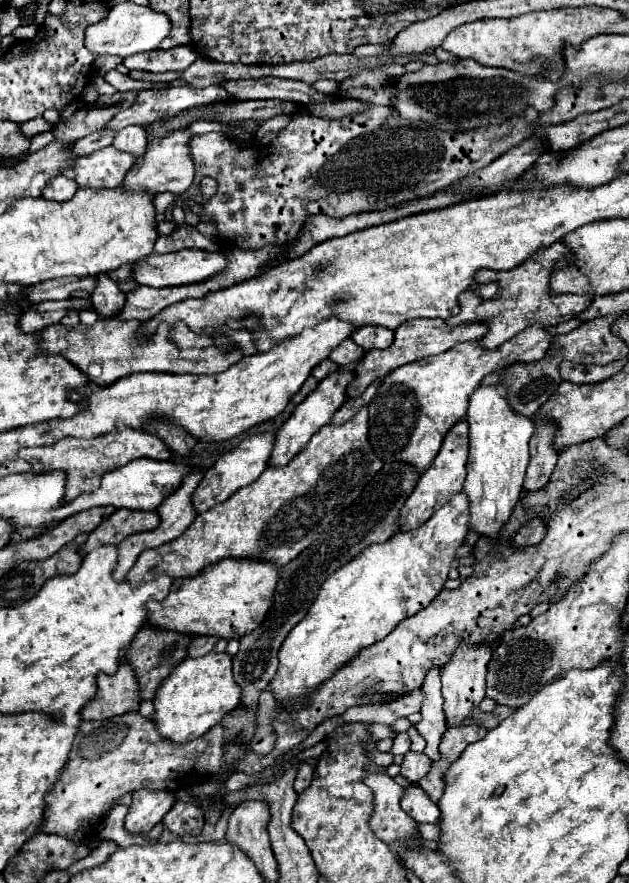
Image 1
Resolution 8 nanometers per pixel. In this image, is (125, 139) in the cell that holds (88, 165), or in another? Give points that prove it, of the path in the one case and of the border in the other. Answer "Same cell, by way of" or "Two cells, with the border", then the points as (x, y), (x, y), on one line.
Two cells, with the border (112, 145), (114, 145), (118, 150), (124, 152), (131, 152), (132, 154), (134, 154), (134, 156), (137, 156), (138, 158)

